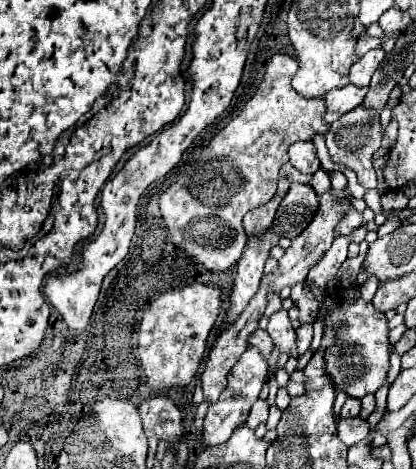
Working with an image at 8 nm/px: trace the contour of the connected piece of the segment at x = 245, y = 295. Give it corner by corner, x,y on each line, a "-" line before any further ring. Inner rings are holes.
271,229
247,241
245,251
237,263
237,277
231,291
231,307
227,311
227,323
235,321
235,317
245,309
247,301
257,293
263,277
263,265
269,257
269,251
277,243
279,243
279,237

